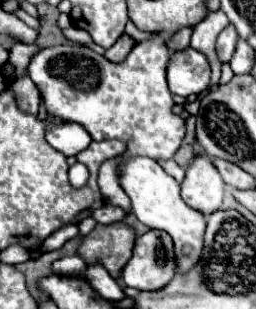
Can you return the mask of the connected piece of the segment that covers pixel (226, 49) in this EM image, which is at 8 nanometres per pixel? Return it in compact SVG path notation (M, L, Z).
M230 23L220 35L218 35L218 41L216 41L216 51L218 51L218 57L222 63L228 63L232 59L232 53L236 49L236 41L238 41L238 33L234 29L234 25Z

